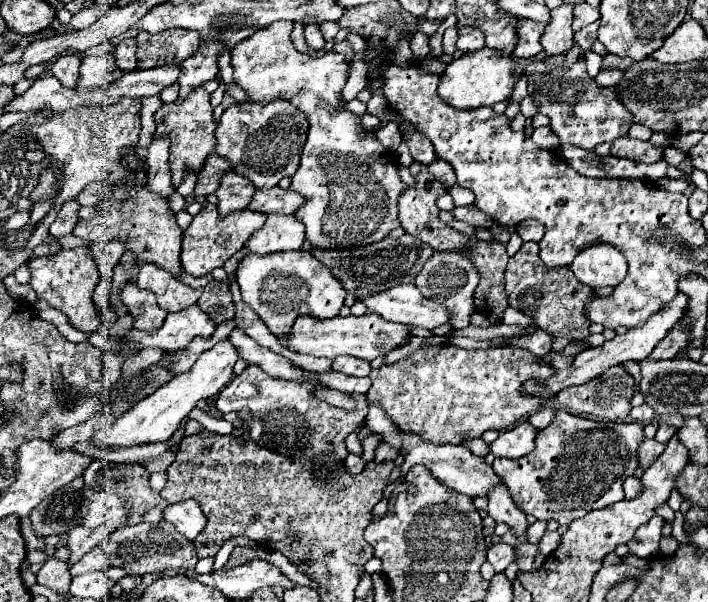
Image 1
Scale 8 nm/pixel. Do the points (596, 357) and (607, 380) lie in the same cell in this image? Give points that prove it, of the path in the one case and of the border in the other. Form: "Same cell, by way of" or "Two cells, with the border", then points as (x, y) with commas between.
Two cells, with the border (555, 396), (568, 387), (589, 383), (592, 379), (598, 377), (602, 371), (608, 370), (608, 367), (622, 364)

